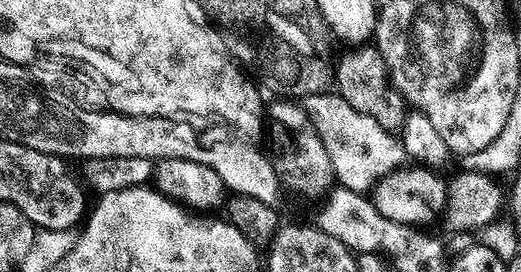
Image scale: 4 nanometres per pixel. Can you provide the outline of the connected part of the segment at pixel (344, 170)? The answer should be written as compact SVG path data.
M315 93L303 98L302 104L318 131L318 139L322 139L322 147L326 147L326 155L330 155L332 176L343 188L367 194L375 189L377 182L387 173L392 173L405 164L406 154L399 140L378 127L378 123L370 119L370 115L354 111L354 107L350 107L350 103L346 103L346 99L342 99L339 93Z

